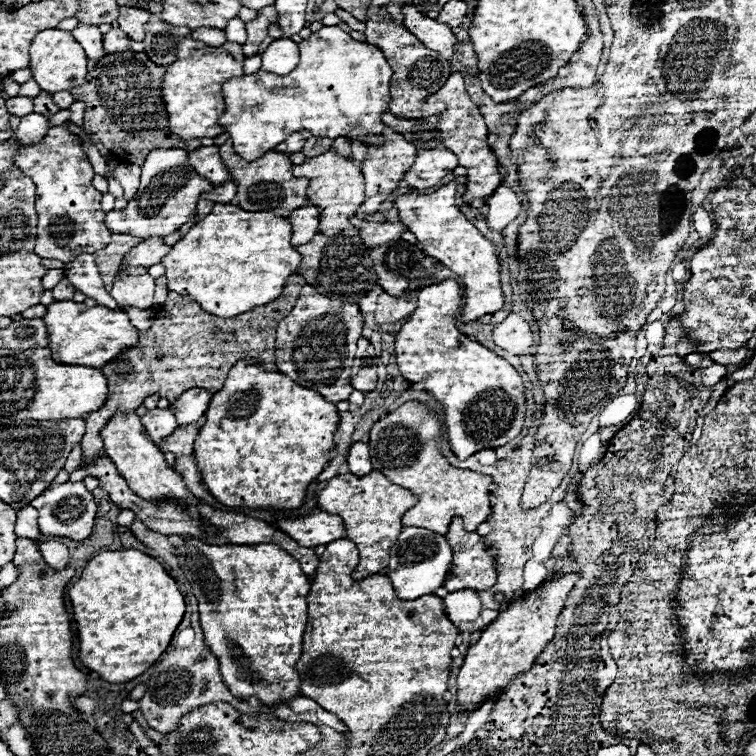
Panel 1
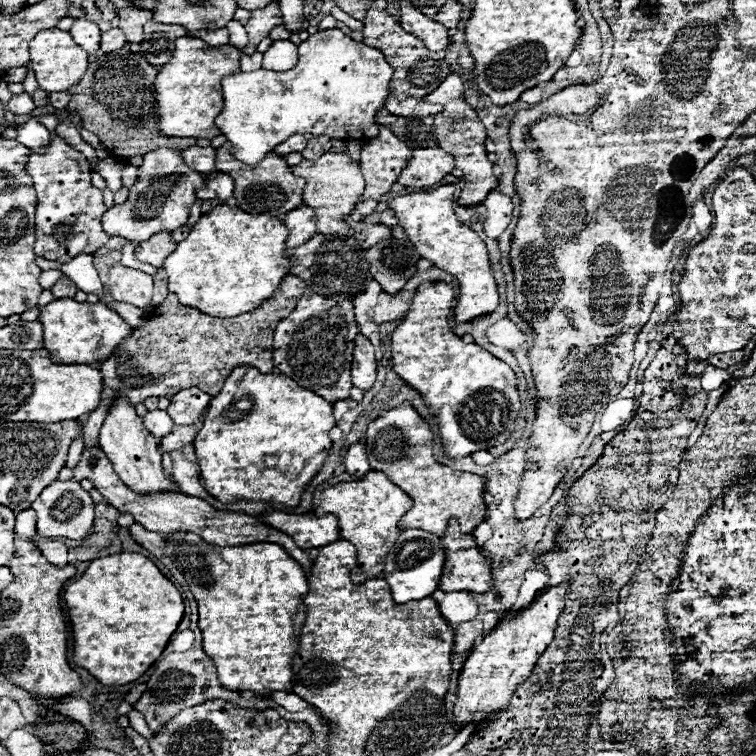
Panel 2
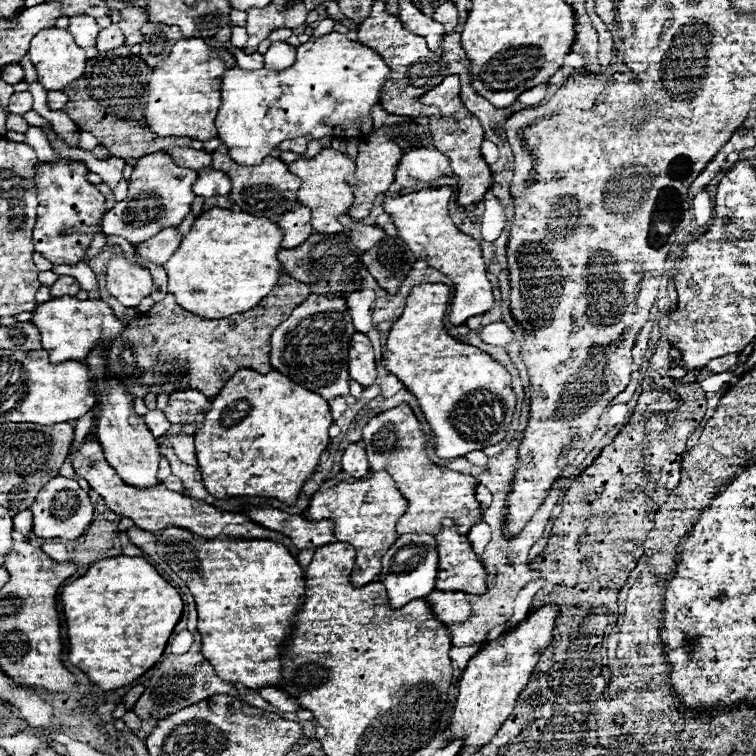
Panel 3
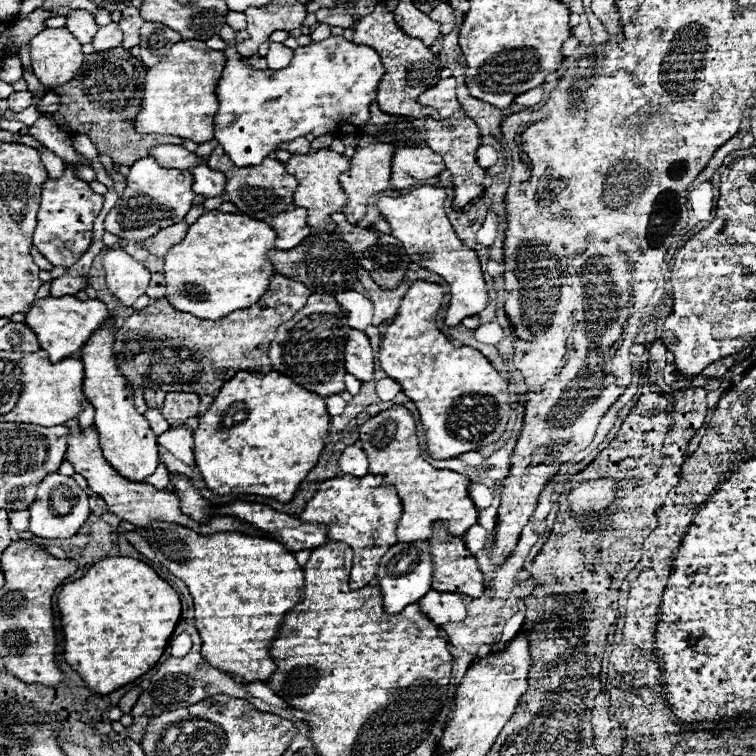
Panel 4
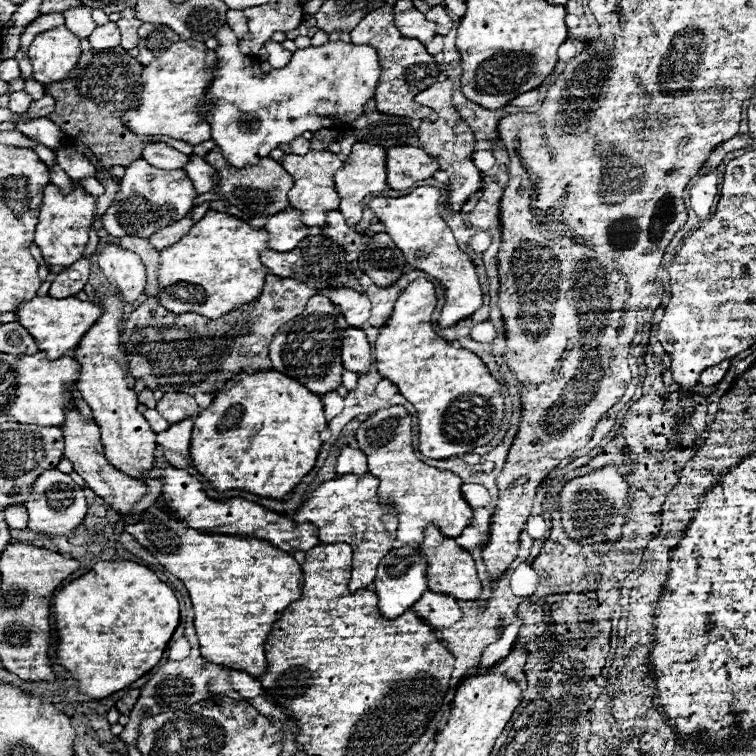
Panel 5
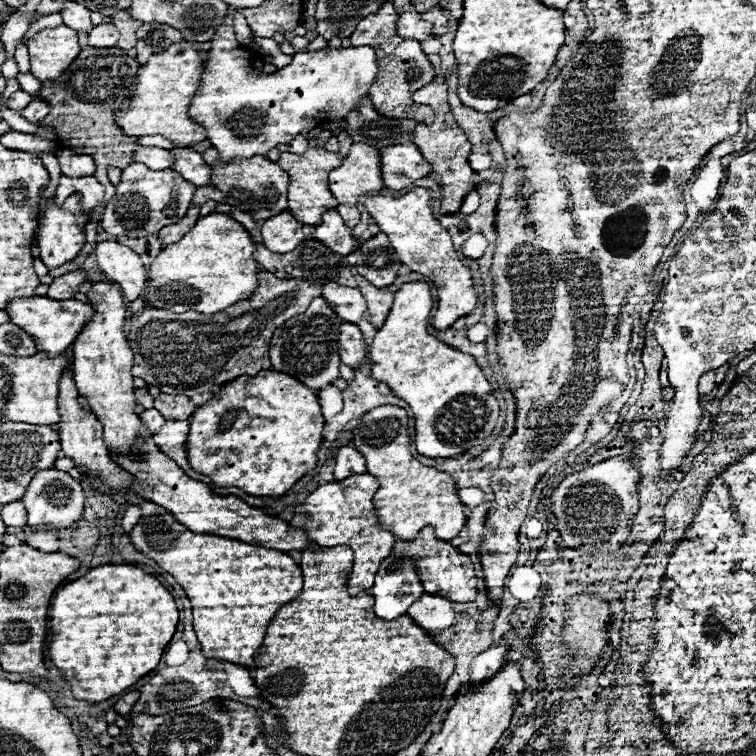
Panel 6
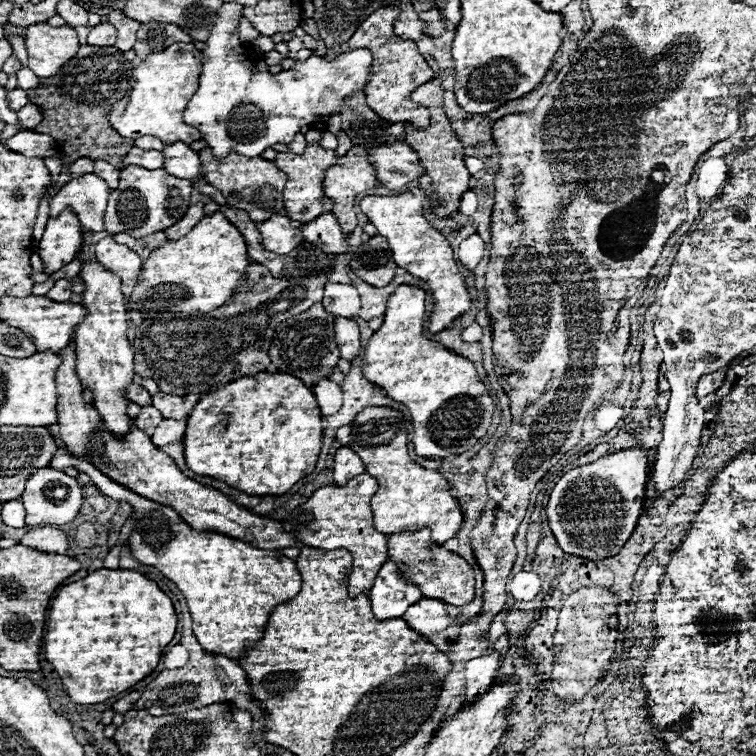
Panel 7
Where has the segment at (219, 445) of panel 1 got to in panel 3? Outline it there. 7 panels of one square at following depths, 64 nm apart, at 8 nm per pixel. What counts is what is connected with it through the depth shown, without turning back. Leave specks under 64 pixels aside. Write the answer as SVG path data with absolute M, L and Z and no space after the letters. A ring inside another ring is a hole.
M250 368L238 370L224 384L220 394L210 400L210 410L204 414L202 428L194 436L196 458L206 490L220 500L230 496L264 496L276 498L288 506L296 504L304 482L314 474L322 452L328 448L328 428L332 422L328 402L284 374L276 370L268 374L258 374Z

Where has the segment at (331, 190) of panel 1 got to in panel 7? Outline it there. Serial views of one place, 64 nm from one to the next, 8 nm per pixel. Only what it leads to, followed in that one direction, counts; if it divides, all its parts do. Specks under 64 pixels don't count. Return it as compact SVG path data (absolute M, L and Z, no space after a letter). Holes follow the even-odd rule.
M308 144L304 154L290 154L290 152L278 152L274 164L288 174L288 182L284 188L284 210L292 220L298 220L302 224L312 222L314 218L318 218L324 212L330 212L334 202L330 202L330 198L326 198L324 190L322 190L322 174L326 174L326 170L330 166L334 166L334 162L338 162L338 156L334 150L324 150L318 144Z

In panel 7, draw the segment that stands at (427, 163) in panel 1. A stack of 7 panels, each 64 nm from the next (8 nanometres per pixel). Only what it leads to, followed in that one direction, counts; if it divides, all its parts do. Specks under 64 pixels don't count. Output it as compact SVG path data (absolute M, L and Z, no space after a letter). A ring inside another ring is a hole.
M392 142L372 148L370 162L376 168L380 184L390 190L404 188L426 172L422 162L418 160L418 154L406 142Z

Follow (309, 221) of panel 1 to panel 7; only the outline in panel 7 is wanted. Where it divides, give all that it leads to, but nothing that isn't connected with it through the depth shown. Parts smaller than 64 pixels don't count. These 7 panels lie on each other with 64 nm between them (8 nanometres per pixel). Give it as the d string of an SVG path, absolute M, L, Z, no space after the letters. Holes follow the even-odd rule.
M274 214L274 218L258 224L258 230L262 234L266 250L276 254L288 254L302 242L300 226L300 222L294 222L284 214Z

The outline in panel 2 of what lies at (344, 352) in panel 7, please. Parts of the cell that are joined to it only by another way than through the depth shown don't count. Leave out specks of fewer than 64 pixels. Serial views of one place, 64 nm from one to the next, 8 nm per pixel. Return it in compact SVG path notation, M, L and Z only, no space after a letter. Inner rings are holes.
M358 334L356 348L354 348L354 360L352 360L352 382L360 390L370 390L376 380L376 358L374 358L374 346L368 338Z

